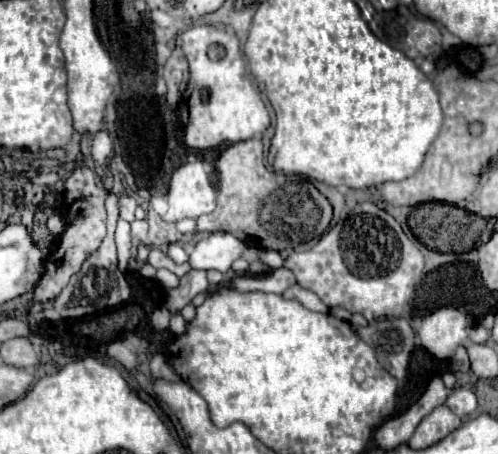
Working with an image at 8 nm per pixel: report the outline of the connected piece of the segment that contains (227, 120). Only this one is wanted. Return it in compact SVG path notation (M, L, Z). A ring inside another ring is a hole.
M194 25L182 31L176 43L182 47L190 63L190 97L188 103L186 93L182 99L184 143L192 149L214 149L222 143L238 143L254 135L262 135L270 125L270 115L258 87L244 71L242 51L236 33L228 29L218 29L214 25ZM212 47L222 47L222 59L210 59Z

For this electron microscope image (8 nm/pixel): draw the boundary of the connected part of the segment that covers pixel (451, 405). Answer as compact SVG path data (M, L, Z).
M456 387L454 393L446 399L446 407L458 417L466 417L476 411L476 395L466 387Z

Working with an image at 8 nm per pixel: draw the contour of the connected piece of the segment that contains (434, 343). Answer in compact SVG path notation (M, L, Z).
M442 307L434 313L430 313L428 317L424 317L422 321L422 329L418 331L422 347L426 347L434 357L438 359L450 359L456 351L458 345L464 345L468 341L468 323L466 323L466 315L460 313L458 309L452 307Z

